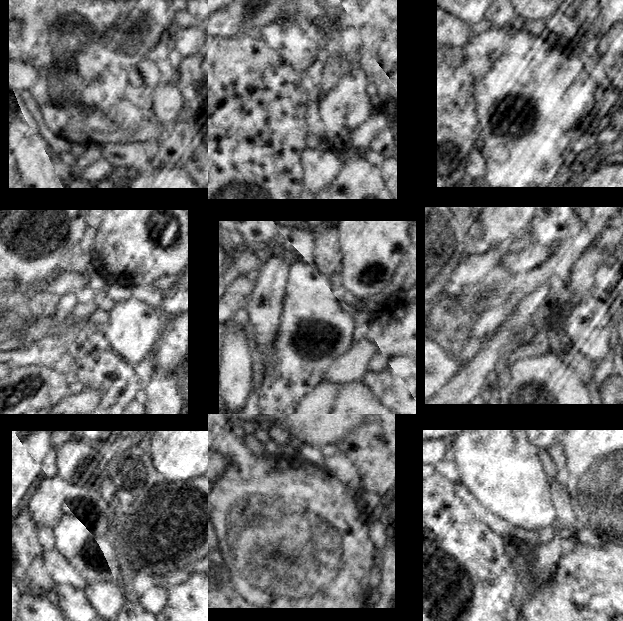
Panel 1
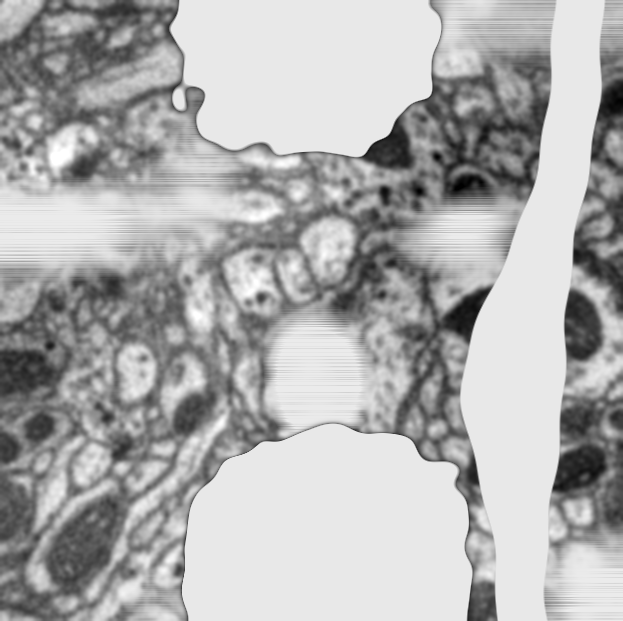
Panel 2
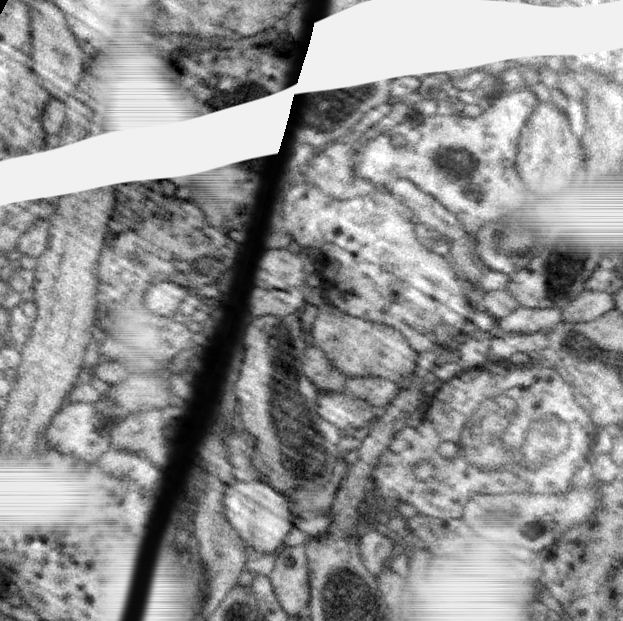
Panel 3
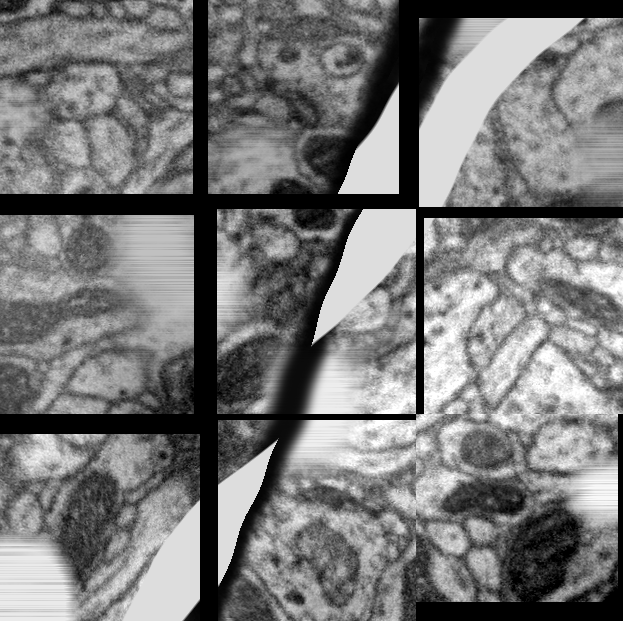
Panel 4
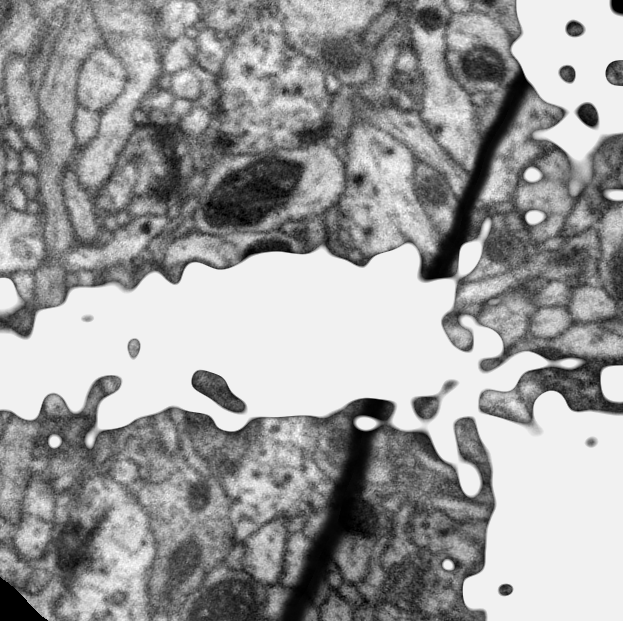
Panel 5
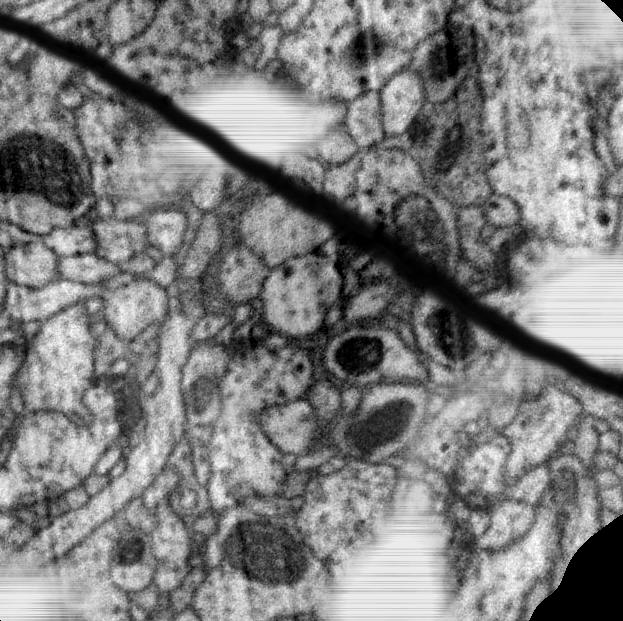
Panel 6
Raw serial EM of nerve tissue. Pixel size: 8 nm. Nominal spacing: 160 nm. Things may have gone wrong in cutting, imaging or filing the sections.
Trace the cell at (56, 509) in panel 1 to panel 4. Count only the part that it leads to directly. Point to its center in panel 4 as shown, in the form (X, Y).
(496, 379)

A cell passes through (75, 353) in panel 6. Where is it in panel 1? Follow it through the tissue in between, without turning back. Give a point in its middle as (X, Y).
(187, 445)

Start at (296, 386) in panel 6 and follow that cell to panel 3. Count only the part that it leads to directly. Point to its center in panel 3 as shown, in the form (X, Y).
(378, 272)

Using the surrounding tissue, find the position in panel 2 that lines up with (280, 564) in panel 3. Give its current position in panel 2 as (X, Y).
(103, 441)

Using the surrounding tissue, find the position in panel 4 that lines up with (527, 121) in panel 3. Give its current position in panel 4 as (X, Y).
(599, 416)

